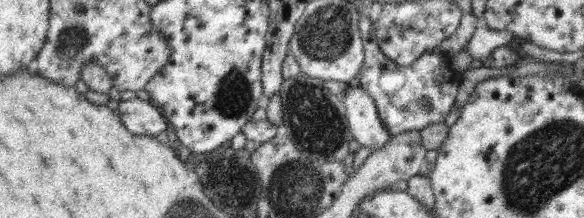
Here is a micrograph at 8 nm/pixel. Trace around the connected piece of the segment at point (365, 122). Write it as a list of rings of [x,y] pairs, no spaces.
[[[361,86],[350,87],[342,99],[346,104],[345,118],[353,139],[364,148],[378,152],[390,138],[372,96]]]

